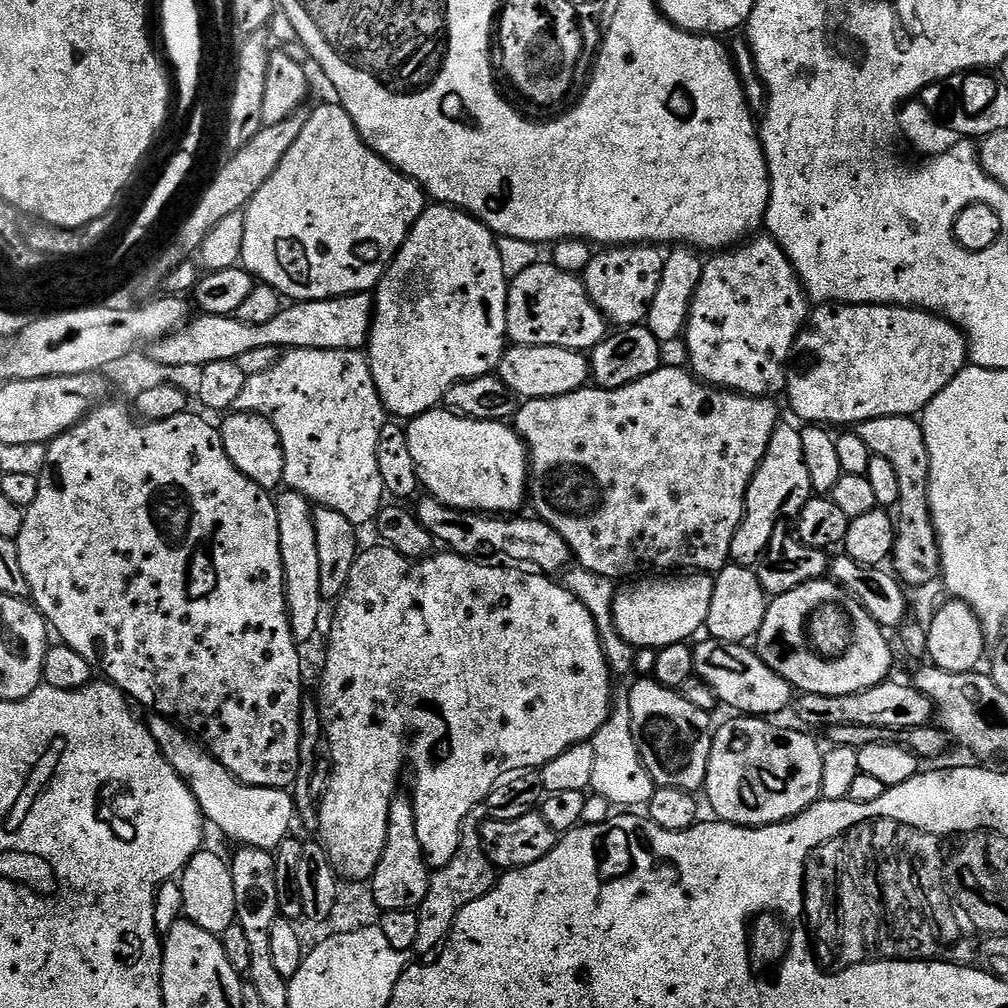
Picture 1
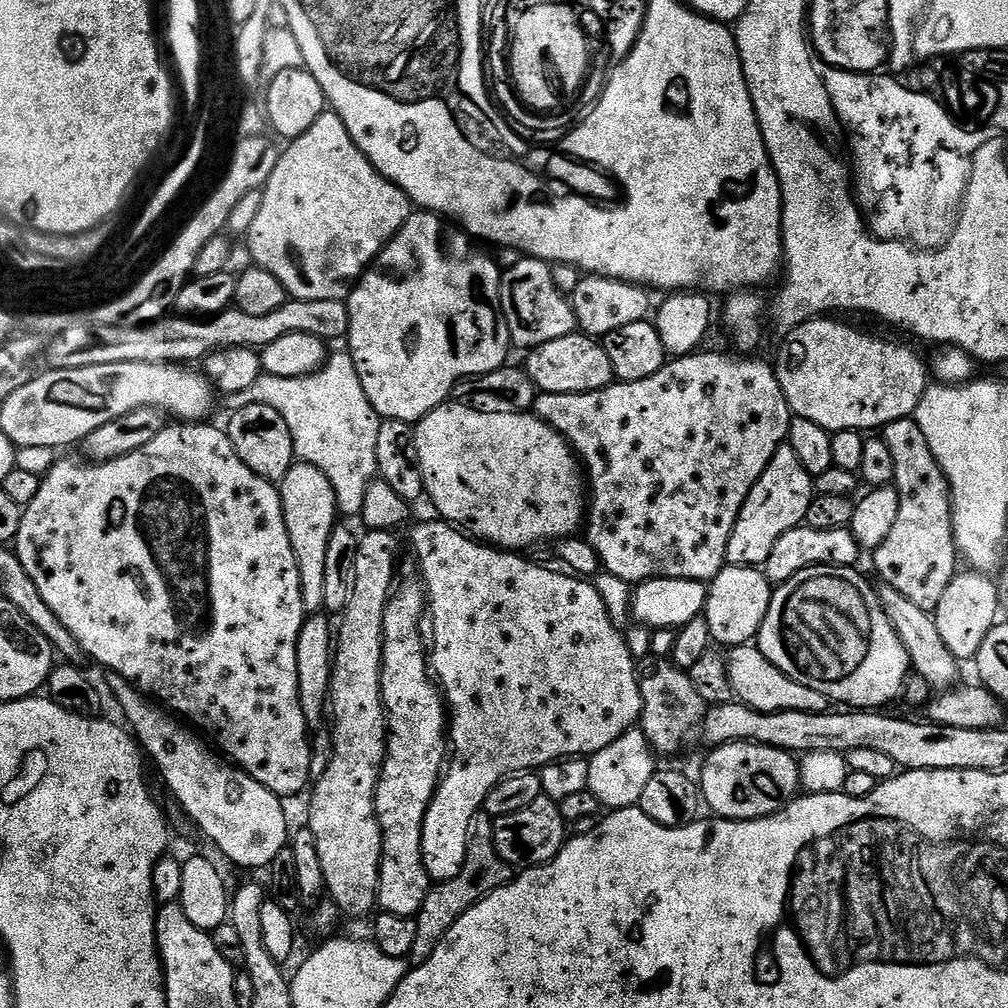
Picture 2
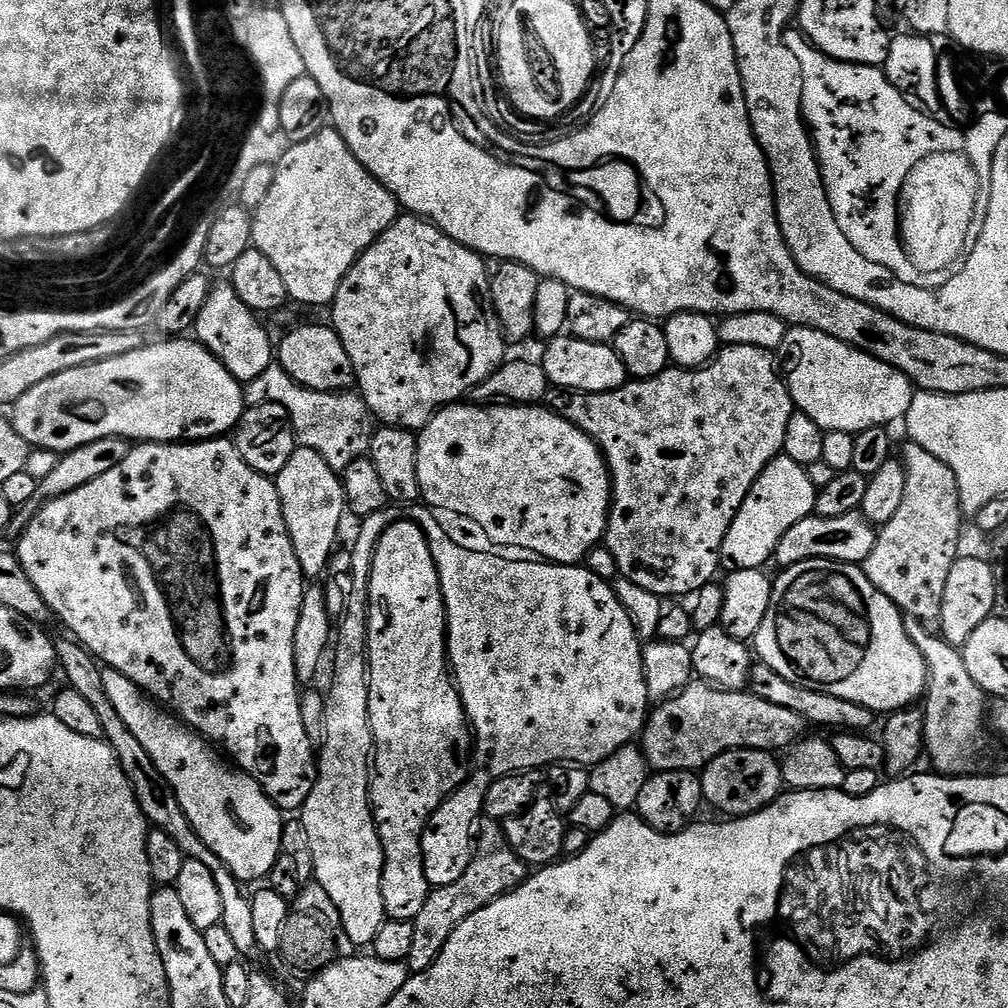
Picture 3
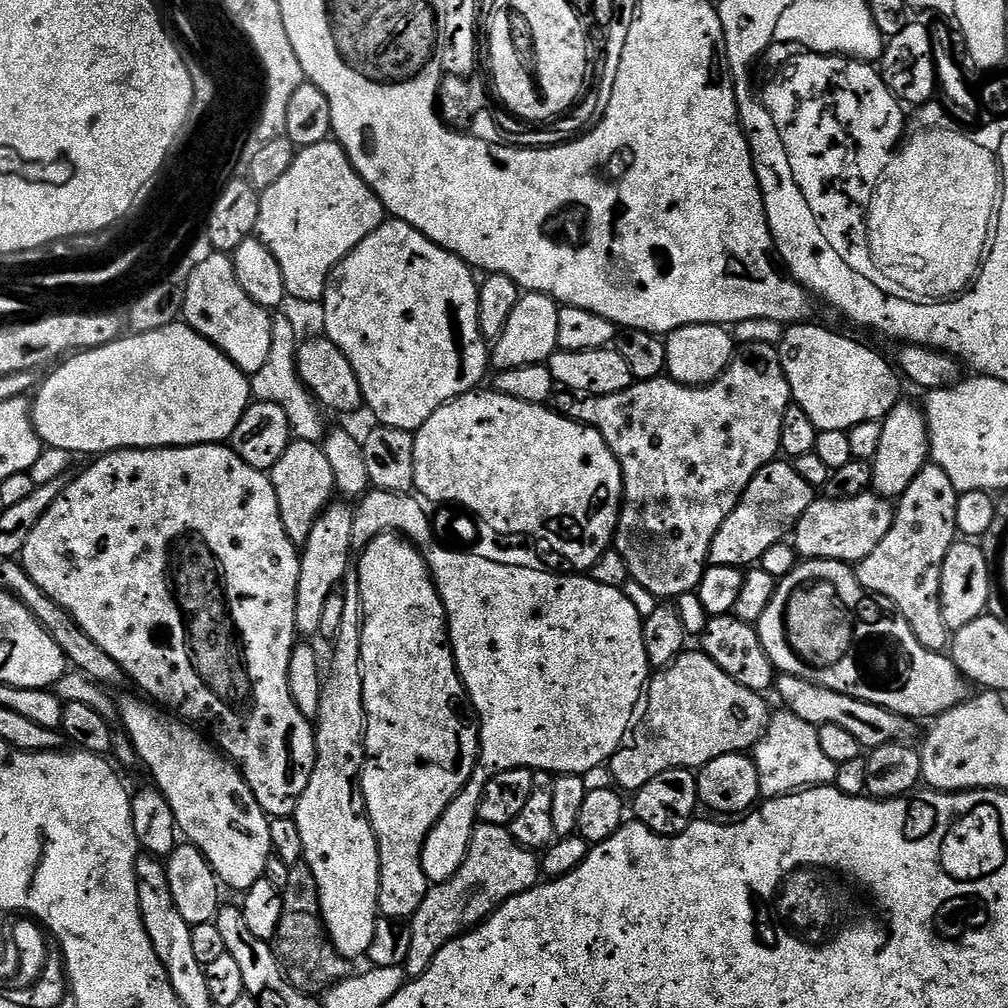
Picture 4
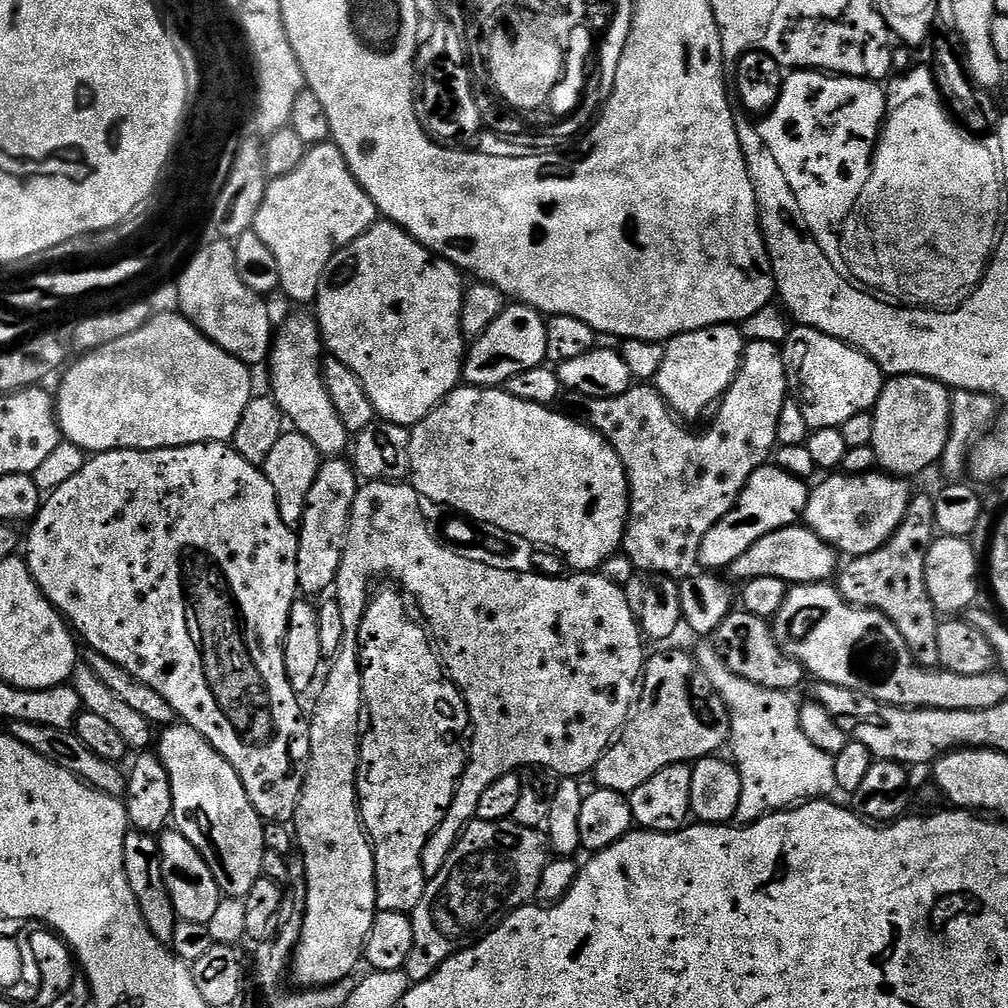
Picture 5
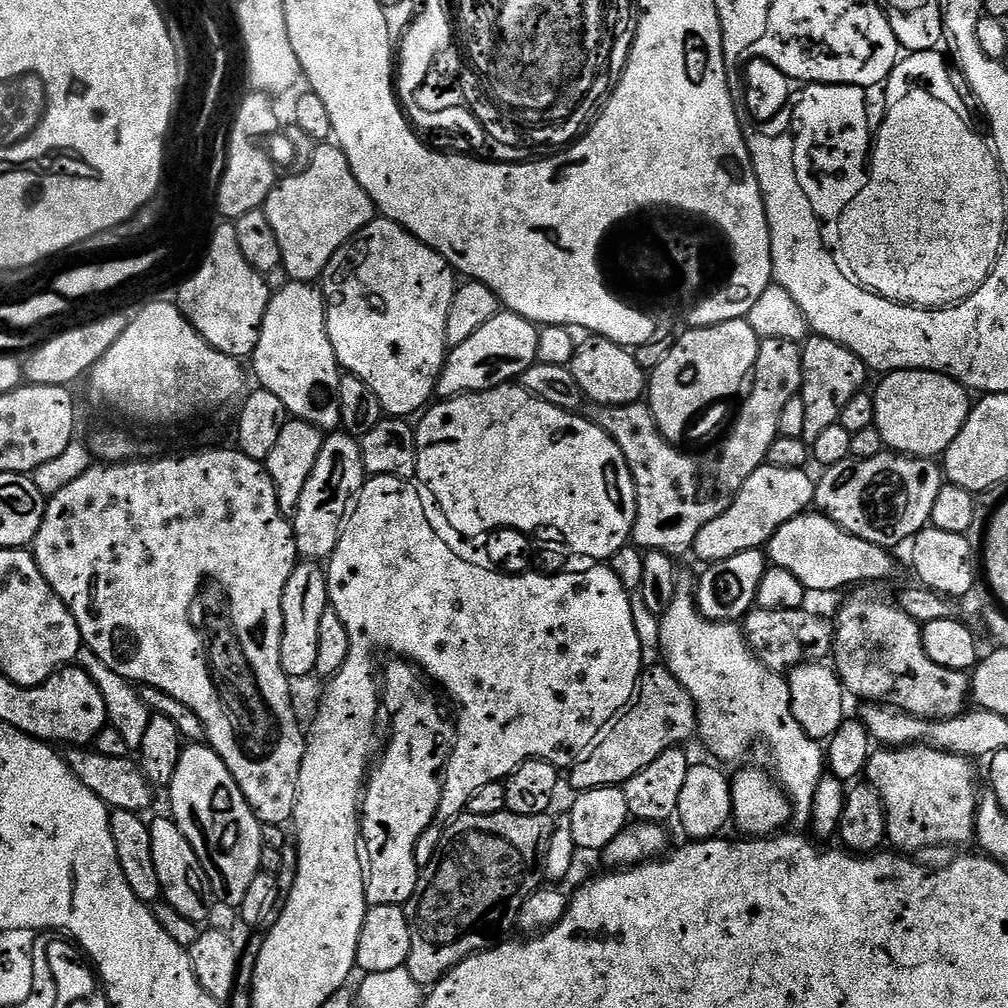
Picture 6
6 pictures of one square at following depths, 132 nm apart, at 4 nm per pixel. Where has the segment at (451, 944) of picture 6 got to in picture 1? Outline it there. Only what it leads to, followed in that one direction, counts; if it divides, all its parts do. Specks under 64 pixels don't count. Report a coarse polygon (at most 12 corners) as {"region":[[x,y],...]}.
{"region":[[483,811],[460,828],[454,858],[429,875],[415,955],[431,957],[470,902],[496,885],[480,841]]}

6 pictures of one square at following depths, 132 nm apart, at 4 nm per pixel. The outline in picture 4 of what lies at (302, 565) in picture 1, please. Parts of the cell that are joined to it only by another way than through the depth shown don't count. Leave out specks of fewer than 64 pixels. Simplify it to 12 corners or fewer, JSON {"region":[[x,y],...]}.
{"region":[[293,439],[270,469],[297,546],[336,492],[323,447]]}

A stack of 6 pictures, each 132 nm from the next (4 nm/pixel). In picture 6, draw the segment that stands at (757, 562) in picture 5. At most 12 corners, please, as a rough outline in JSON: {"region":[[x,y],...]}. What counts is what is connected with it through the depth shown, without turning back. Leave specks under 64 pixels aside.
{"region":[[816,510],[783,524],[766,555],[809,593],[884,580],[889,549]]}

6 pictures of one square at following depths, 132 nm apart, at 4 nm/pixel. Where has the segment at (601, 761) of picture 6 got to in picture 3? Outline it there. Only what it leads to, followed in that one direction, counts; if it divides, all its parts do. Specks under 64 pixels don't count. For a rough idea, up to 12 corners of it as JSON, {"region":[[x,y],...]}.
{"region":[[693,682],[651,709],[653,773],[723,752],[775,753],[805,720],[747,690]]}

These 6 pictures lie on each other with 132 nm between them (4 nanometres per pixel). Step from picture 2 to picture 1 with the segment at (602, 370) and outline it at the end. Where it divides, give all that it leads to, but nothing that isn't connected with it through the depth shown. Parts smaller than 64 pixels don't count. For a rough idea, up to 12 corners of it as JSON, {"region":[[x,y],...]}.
{"region":[[517,344],[498,375],[517,398],[565,396],[590,380],[590,360]]}

